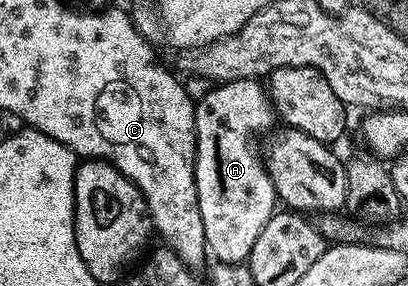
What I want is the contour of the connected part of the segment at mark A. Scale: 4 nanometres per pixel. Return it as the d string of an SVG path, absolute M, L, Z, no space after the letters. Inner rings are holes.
M256 78L211 85L210 91L196 102L194 179L200 200L200 217L204 219L206 248L213 257L215 254L218 262L245 263L252 252L252 244L256 244L260 232L264 232L264 224L268 224L268 220L276 213L276 207L279 205L278 193L266 171L260 146L259 150L257 146L258 137L265 130L275 129L274 122L276 123L276 113L267 87Z

